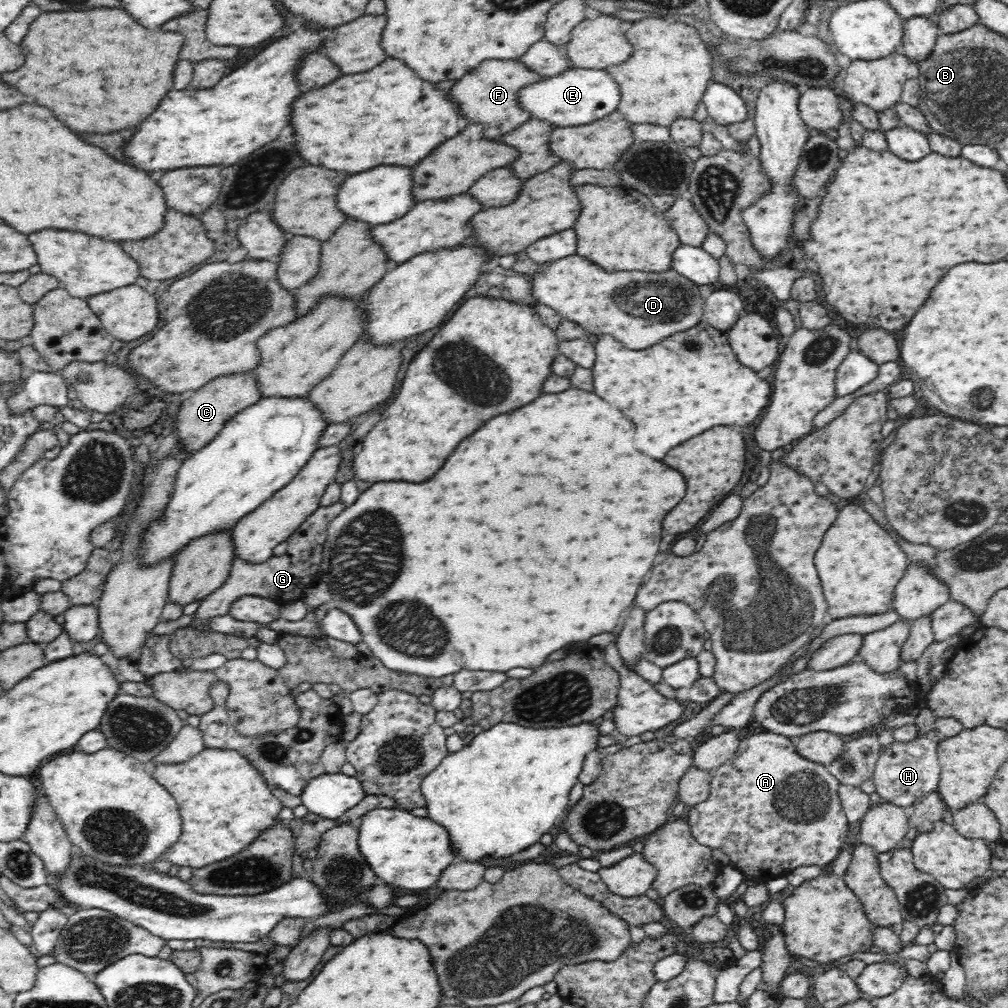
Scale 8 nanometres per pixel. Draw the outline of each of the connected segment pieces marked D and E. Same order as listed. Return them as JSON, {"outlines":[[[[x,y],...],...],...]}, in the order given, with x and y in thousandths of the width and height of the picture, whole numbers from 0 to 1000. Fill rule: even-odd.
{"outlines":[[[[563,254],[558,258],[552,258],[548,262],[536,262],[534,272],[528,278],[528,290],[534,296],[536,302],[542,302],[550,306],[558,315],[573,319],[579,327],[587,331],[607,331],[611,337],[615,337],[621,345],[627,347],[639,347],[647,341],[663,335],[665,331],[683,327],[697,317],[696,292],[692,283],[687,278],[673,272],[668,266],[661,270],[601,270],[599,266],[593,266],[585,258],[577,254]],[[621,278],[621,310],[617,310],[611,300],[605,296],[605,290],[617,284]]],[[[569,65],[549,76],[521,85],[516,92],[516,104],[529,117],[541,119],[554,126],[575,125],[595,119],[613,109],[616,89],[602,68],[573,67]]]]}

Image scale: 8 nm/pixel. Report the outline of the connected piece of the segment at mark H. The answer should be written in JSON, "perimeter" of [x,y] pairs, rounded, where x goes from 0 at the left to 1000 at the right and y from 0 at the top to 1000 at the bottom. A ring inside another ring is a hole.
{"perimeter":[[[926,722],[917,728],[910,728],[907,733],[901,736],[887,734],[885,738],[881,738],[881,742],[873,742],[872,751],[864,773],[867,775],[868,786],[872,788],[874,796],[881,796],[891,801],[899,802],[900,800],[906,800],[917,789],[930,786],[934,765],[930,745],[933,735],[935,735],[934,729],[929,722]]]}

